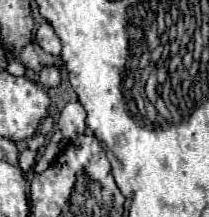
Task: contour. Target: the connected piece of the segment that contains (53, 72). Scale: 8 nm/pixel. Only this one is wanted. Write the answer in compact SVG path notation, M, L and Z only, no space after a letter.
M44 67L40 73L38 73L38 81L42 87L50 89L50 87L56 87L60 83L60 69L58 67Z

